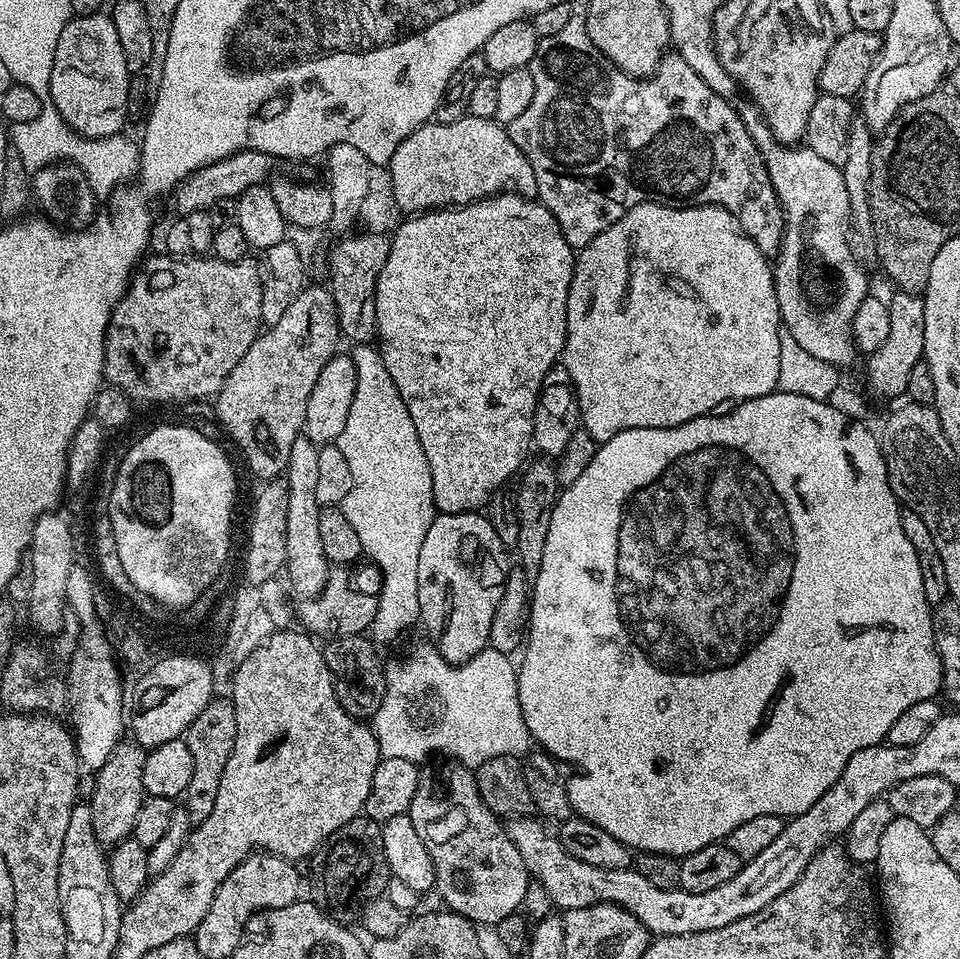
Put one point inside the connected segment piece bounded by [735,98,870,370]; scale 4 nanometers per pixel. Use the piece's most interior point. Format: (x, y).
(820, 283)

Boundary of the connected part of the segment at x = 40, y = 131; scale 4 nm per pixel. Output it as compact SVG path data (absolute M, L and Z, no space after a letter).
M14 124L10 128L10 144L17 148L26 170L35 174L48 164L67 162L78 166L90 182L90 190L98 198L107 198L116 191L118 186L124 186L137 175L140 166L140 145L126 134L109 136L108 139L85 139L79 133L73 132L67 124Z

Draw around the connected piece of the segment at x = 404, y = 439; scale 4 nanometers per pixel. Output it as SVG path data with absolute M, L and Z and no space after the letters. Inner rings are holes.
M371 343L357 344L351 349L350 355L357 374L357 389L354 391L346 426L335 440L336 447L342 450L350 466L352 479L350 494L346 494L342 507L350 526L354 526L354 531L358 533L364 556L372 559L384 575L384 585L376 596L378 614L374 614L370 636L377 645L385 646L391 640L398 639L412 623L420 620L418 553L422 550L426 530L430 530L430 522L438 513L432 493L430 466L426 462L418 430L414 430L414 418L410 418L410 410L406 410L406 402L402 402L402 394L398 394L398 386L394 386L394 378L390 378L390 370L386 370L386 362L380 357L379 347Z

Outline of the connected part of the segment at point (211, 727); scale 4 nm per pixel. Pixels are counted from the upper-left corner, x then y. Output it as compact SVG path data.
M213 698L206 710L194 718L188 728L186 739L192 773L190 786L182 793L182 806L188 811L188 817L193 826L206 822L207 816L214 811L214 801L218 799L218 786L222 782L222 774L226 770L226 762L230 762L230 754L234 750L234 738L238 738L238 718L231 699Z

